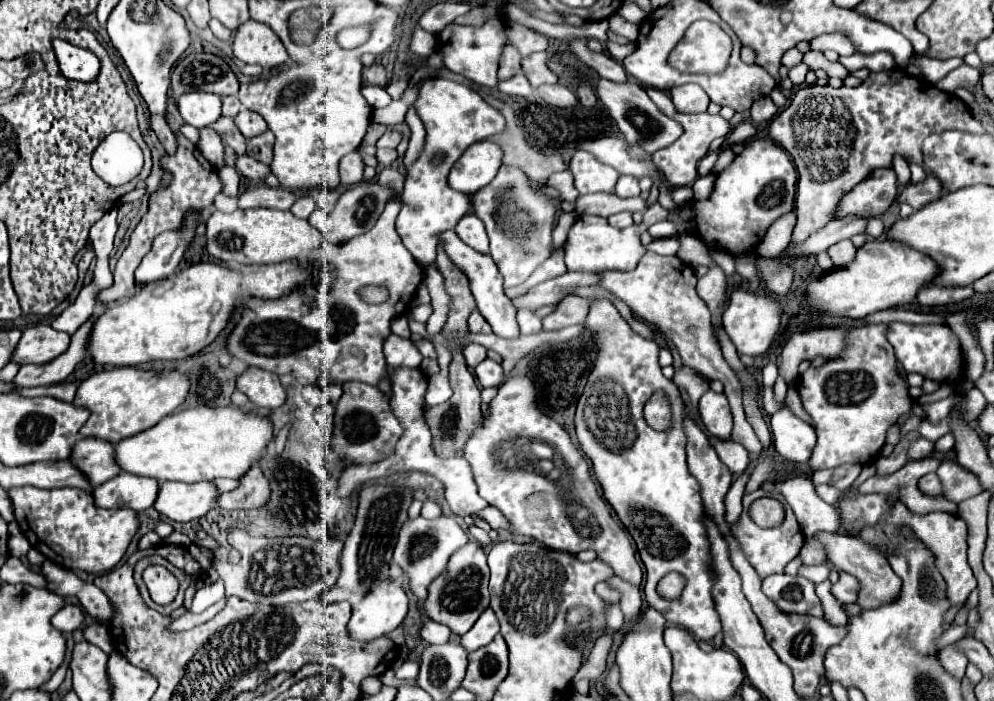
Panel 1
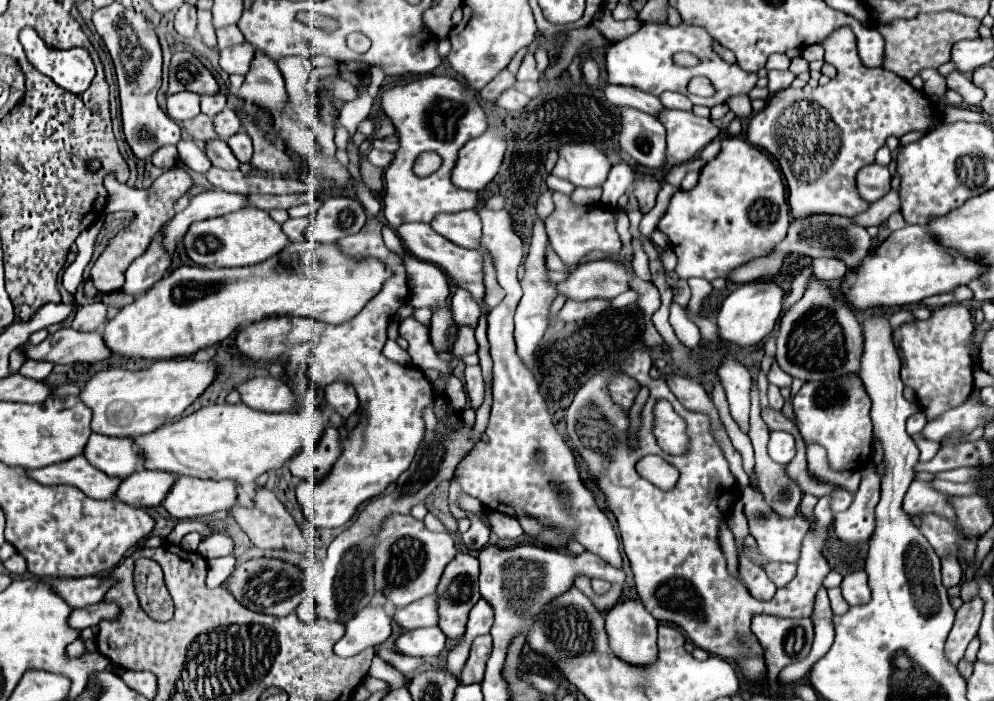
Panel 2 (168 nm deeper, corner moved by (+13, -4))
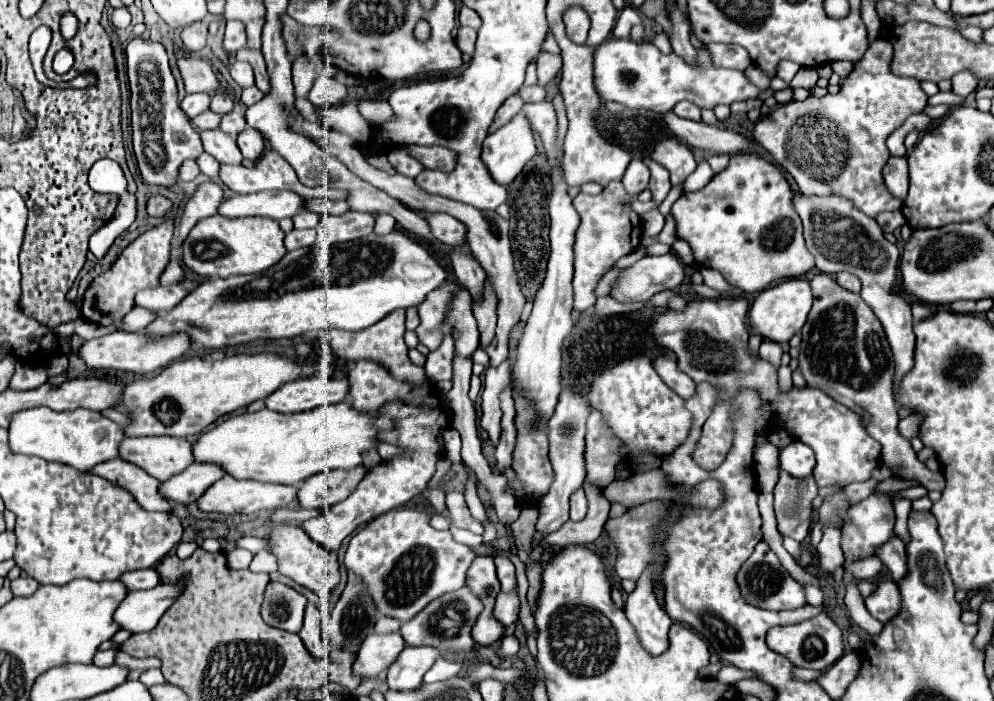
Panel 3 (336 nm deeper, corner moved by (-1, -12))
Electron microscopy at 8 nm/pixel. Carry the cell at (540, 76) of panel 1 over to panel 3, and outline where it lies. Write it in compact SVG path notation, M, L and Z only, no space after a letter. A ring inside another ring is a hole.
M541 52L535 60L537 64L537 76L539 76L539 86L545 86L547 82L551 82L561 68L561 56L559 54L549 54L549 52Z

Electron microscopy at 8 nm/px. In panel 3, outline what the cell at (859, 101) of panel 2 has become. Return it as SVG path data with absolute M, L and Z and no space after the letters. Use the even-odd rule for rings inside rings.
M877 38L855 64L839 94L827 94L823 98L809 96L803 102L775 106L775 110L755 122L755 142L793 176L801 192L847 196L871 218L879 212L901 208L903 200L887 190L881 174L889 158L885 140L907 116L927 106L927 94L921 90L919 80L893 74L891 60L891 42L887 38Z

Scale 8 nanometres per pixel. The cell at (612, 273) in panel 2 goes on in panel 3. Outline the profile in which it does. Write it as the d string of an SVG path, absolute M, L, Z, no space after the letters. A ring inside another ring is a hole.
M677 254L645 256L619 274L611 294L617 300L647 302L661 290L675 290L685 280L685 266Z

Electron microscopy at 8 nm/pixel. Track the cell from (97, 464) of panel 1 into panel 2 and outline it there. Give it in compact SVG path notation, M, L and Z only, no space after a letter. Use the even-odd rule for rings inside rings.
M91 434L83 456L91 466L113 478L125 478L137 470L141 458L133 448L133 438L111 438L101 434Z

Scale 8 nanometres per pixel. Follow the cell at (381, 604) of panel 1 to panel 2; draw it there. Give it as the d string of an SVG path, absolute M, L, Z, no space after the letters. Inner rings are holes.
M365 606L347 624L345 634L335 644L335 654L349 658L369 646L383 644L391 634L391 618L383 606Z

